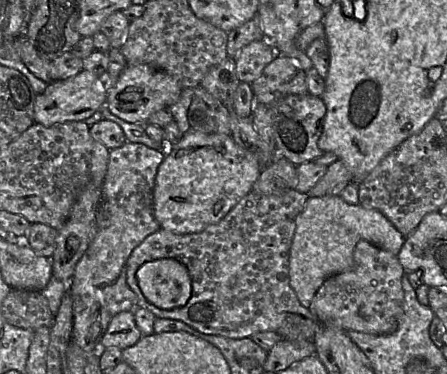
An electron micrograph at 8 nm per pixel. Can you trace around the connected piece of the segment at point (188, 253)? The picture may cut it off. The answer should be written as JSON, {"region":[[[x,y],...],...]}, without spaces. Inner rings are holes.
{"region":[[[289,190],[282,195],[263,195],[251,191],[221,221],[208,226],[202,232],[176,234],[160,228],[150,234],[133,249],[126,262],[126,281],[136,295],[136,307],[145,308],[159,318],[182,321],[204,334],[233,339],[250,338],[255,333],[277,332],[283,324],[291,324],[300,329],[303,339],[313,341],[322,324],[309,308],[300,303],[289,279],[289,252],[296,220],[302,213],[307,199],[307,194],[296,190]],[[162,258],[181,262],[187,267],[191,277],[191,296],[180,308],[164,310],[154,306],[145,298],[139,287],[136,276],[138,269],[147,262]]]}

